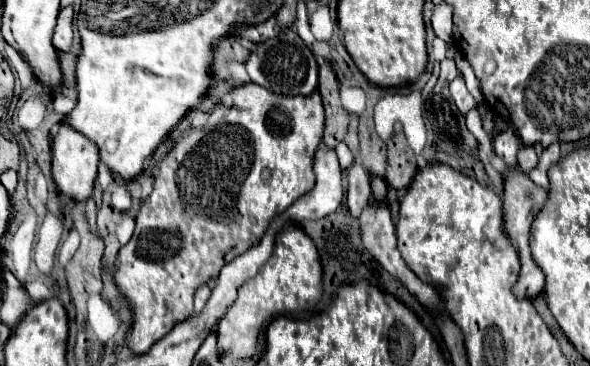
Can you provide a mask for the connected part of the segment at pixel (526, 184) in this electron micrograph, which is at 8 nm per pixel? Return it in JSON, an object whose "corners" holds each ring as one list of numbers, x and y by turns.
{"corners":[[518,169,504,175,504,227,510,239,528,239,530,223,546,203,546,191]]}

